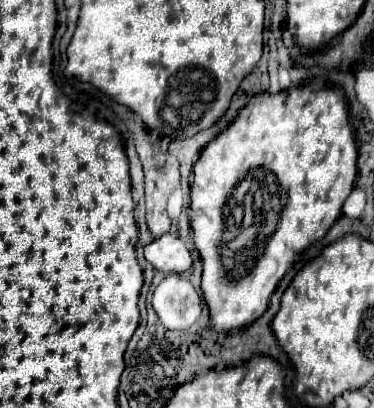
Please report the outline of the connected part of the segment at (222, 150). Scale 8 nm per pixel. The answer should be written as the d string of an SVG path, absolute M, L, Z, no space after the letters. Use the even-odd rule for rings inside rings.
M292 87L276 95L268 95L268 93L254 95L248 101L248 105L240 111L236 121L226 129L226 133L220 133L214 141L206 145L198 163L194 165L190 229L192 229L194 245L202 259L201 290L210 309L208 327L212 331L230 333L234 329L248 327L262 317L262 313L268 309L270 295L274 293L278 281L284 277L286 269L294 263L296 255L308 249L318 239L322 239L340 217L342 205L354 187L352 183L356 177L356 159L358 159L358 151L356 151L352 127L348 123L348 105L338 89L322 89L318 93L312 93L310 87ZM252 169L266 169L274 173L280 187L286 191L286 203L280 211L280 221L276 225L276 231L272 233L272 237L264 239L262 255L256 259L256 265L250 267L242 279L232 281L226 277L226 269L220 259L220 243L224 235L222 207L232 195L232 189Z

